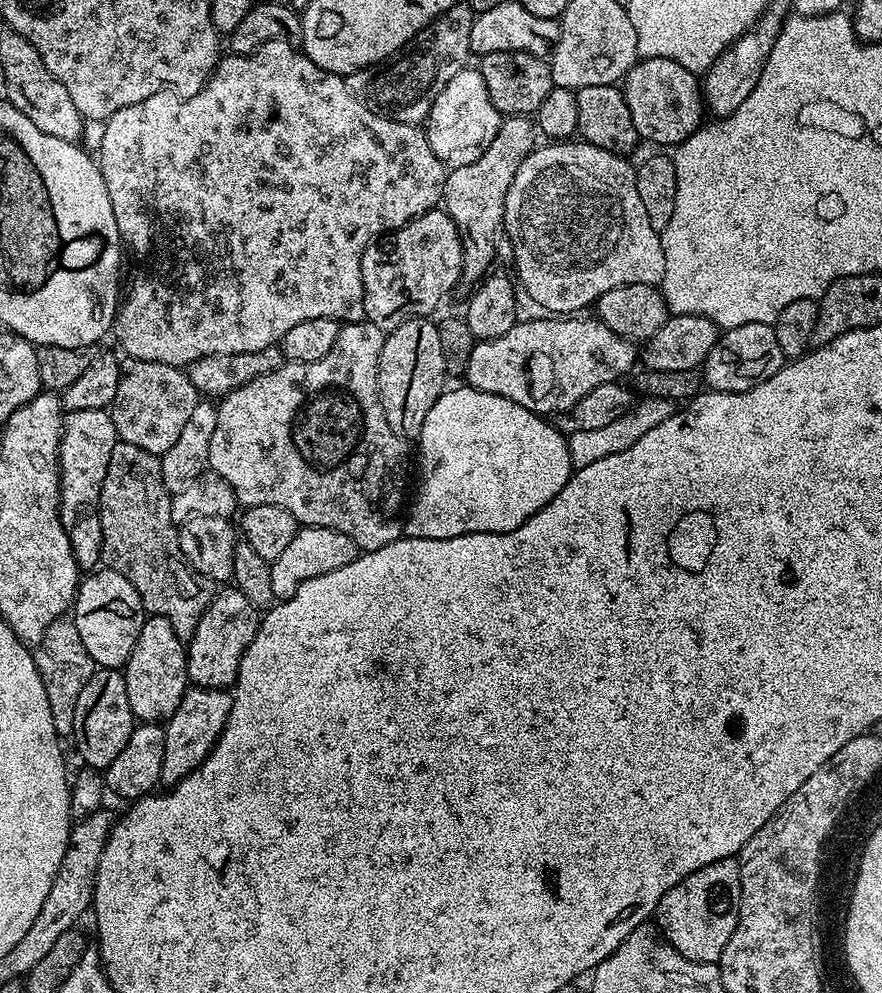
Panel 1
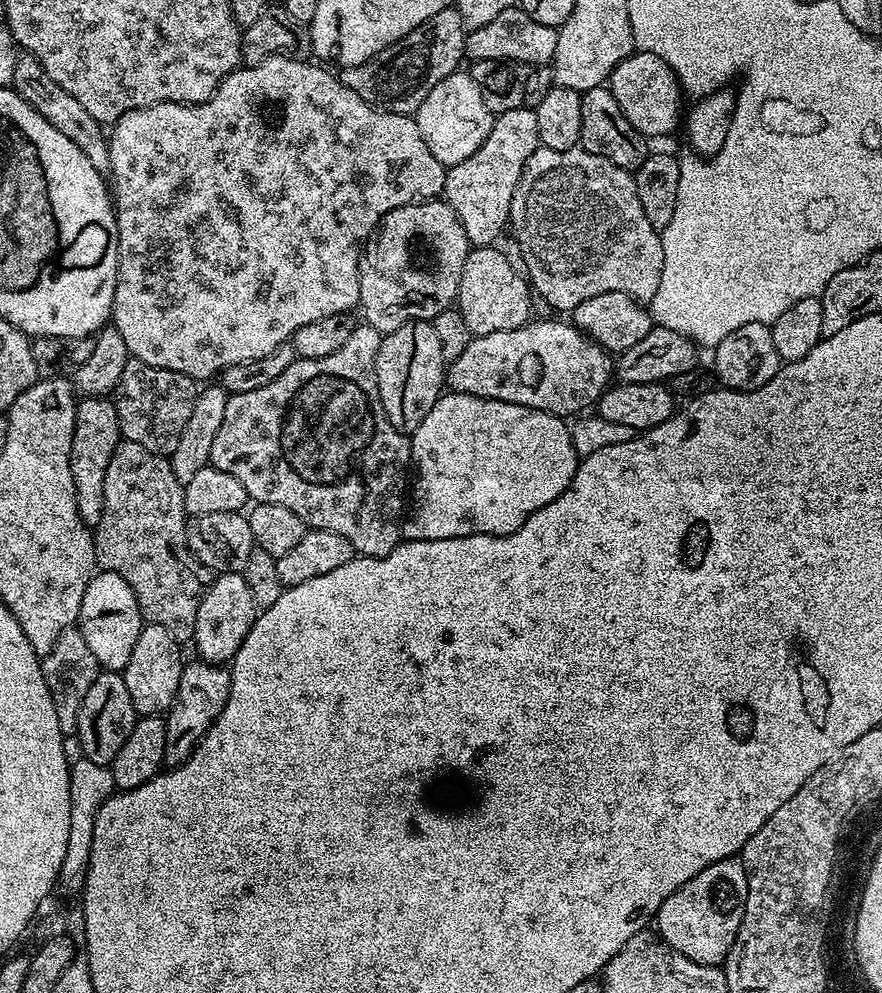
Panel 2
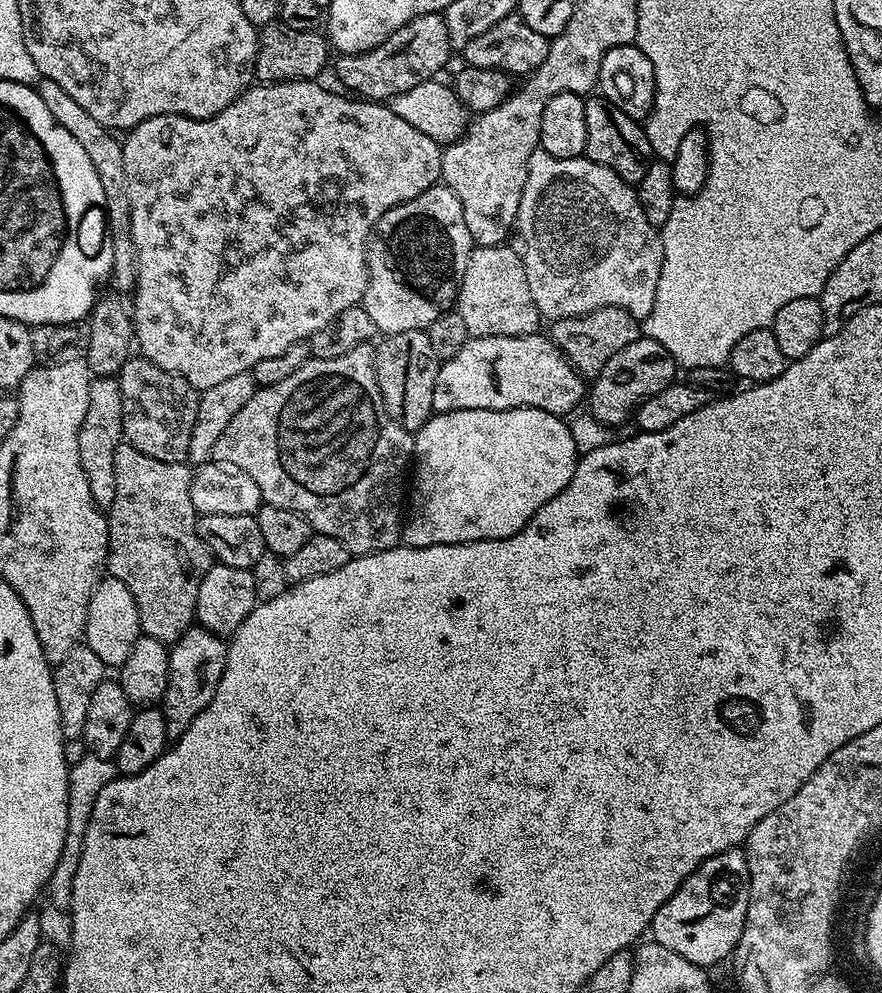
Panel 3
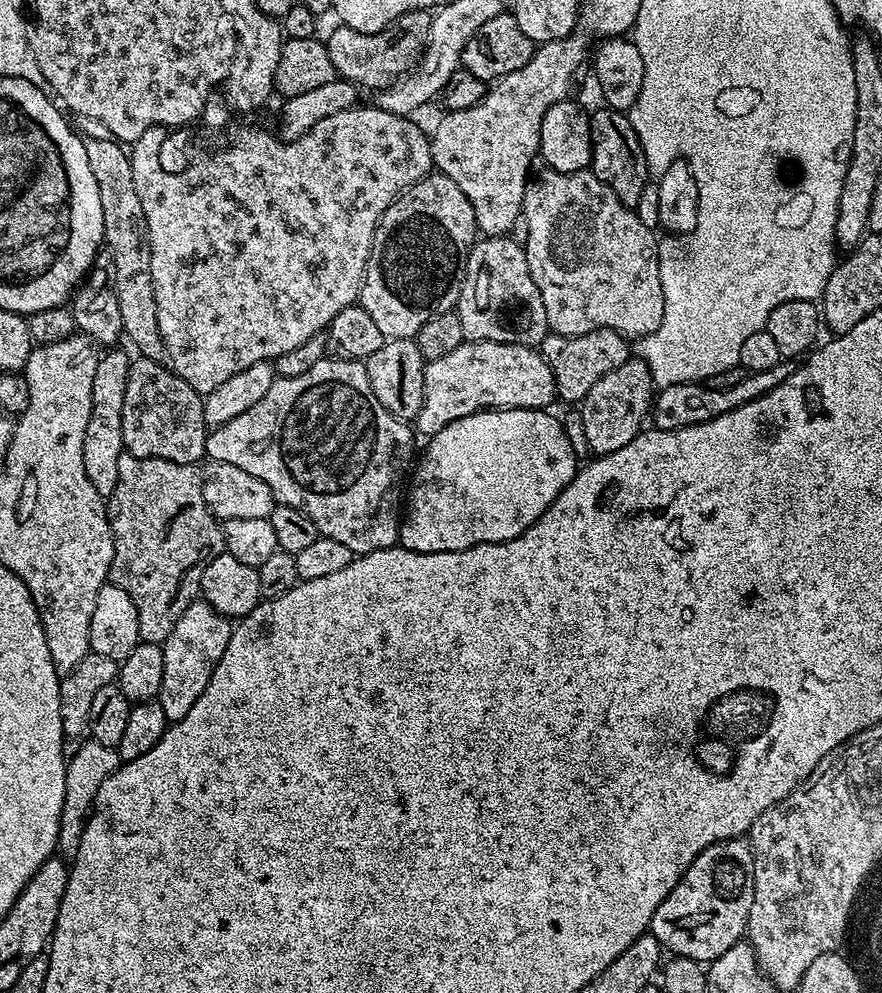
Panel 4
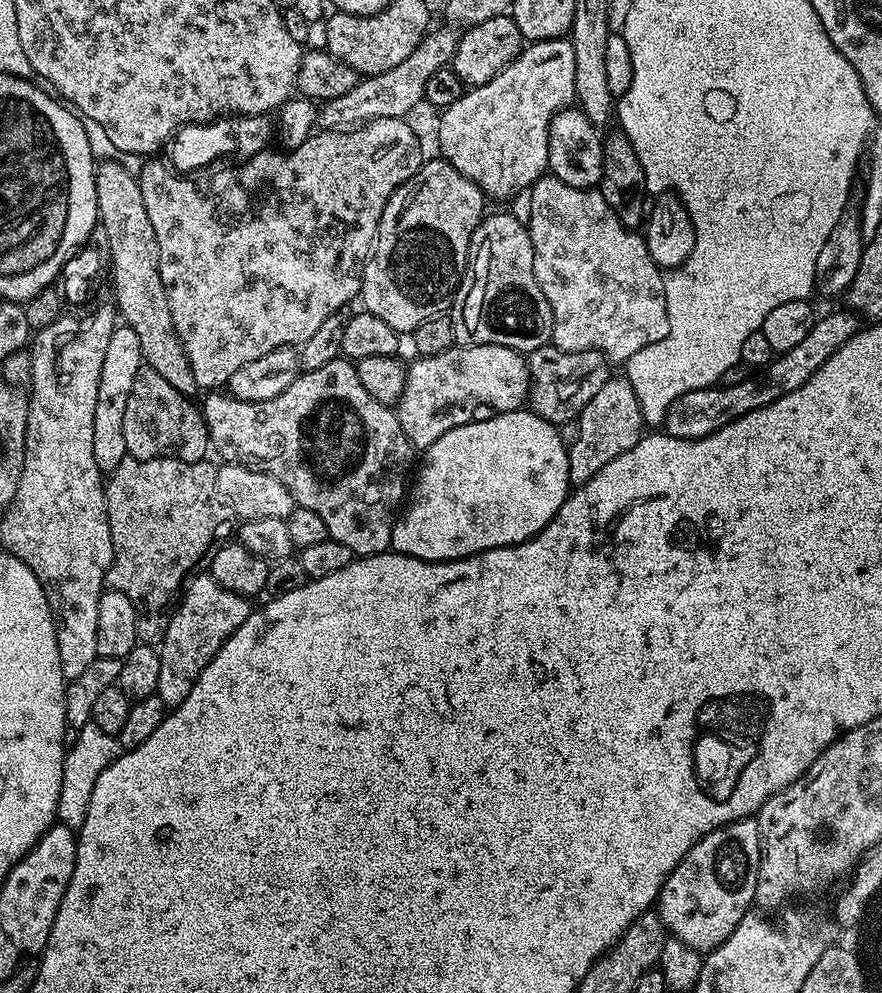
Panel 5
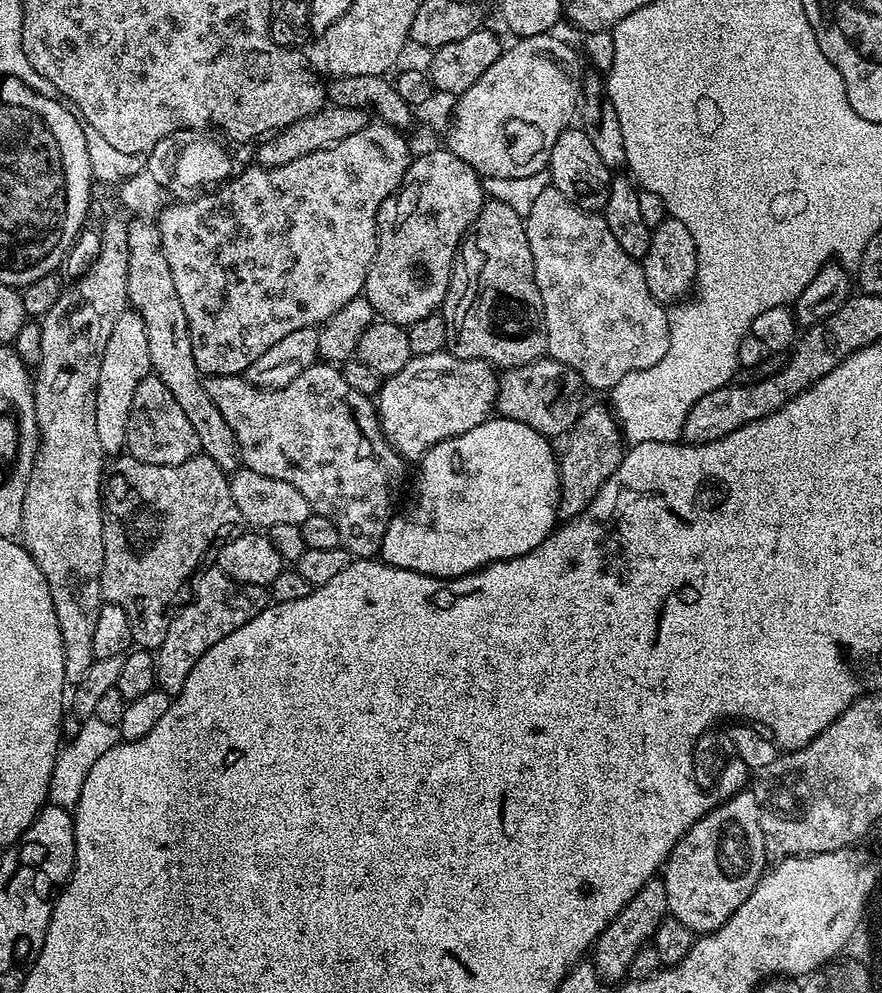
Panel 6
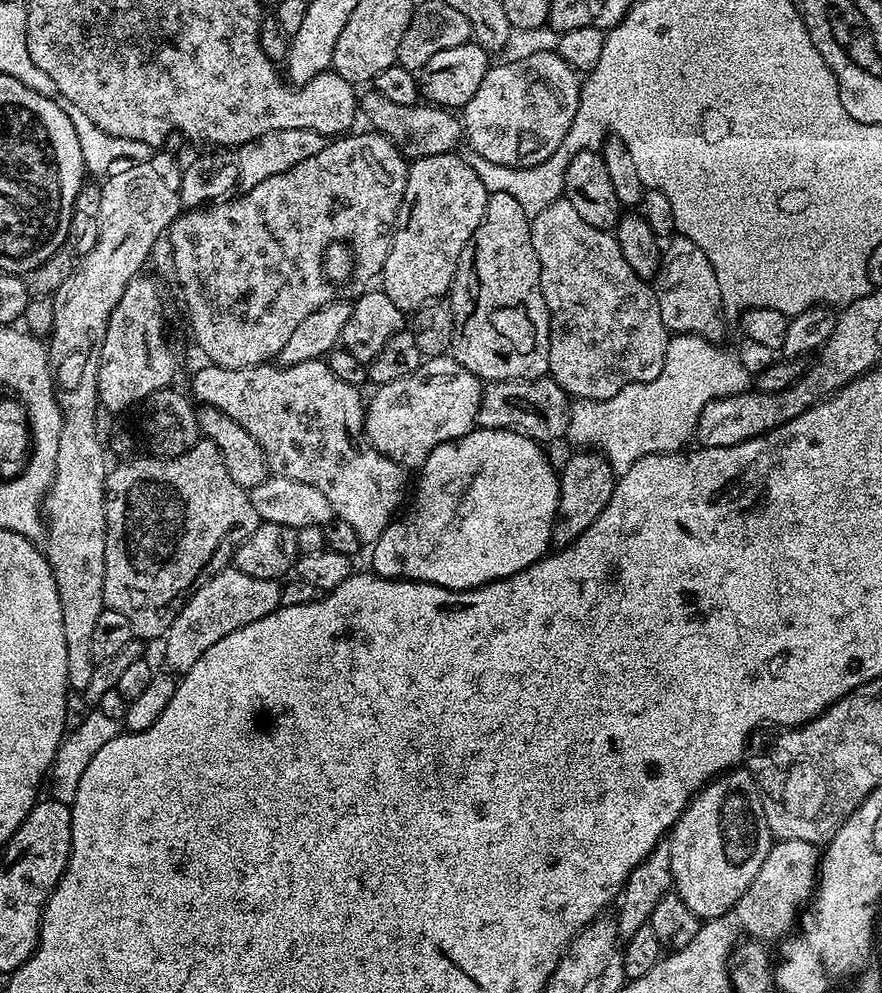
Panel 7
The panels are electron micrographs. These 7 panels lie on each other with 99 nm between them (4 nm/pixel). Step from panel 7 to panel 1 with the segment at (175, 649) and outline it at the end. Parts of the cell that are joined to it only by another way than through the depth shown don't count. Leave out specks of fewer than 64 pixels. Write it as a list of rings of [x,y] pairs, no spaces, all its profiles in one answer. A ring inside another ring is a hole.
[[[189,687],[184,693],[178,710],[167,720],[164,728],[166,738],[166,754],[162,754],[162,774],[160,784],[171,786],[203,764],[204,759],[212,753],[212,748],[218,742],[232,709],[231,691],[222,688]]]

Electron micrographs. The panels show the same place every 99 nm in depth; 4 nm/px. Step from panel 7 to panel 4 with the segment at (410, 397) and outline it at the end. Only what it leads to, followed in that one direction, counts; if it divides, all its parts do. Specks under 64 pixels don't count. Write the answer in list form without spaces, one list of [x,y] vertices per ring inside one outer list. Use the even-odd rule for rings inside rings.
[[[469,340],[443,358],[425,363],[422,410],[418,410],[414,428],[419,435],[421,432],[424,438],[430,438],[438,434],[438,430],[450,426],[450,422],[475,412],[497,408],[547,409],[548,403],[557,396],[551,368],[536,348]]]

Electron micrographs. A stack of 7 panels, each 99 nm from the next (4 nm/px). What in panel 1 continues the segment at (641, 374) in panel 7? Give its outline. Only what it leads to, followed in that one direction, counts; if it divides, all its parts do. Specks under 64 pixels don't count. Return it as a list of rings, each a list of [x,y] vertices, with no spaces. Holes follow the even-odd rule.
[[[548,142],[532,149],[532,153],[521,162],[518,174],[506,194],[504,207],[503,231],[508,231],[508,240],[512,243],[512,256],[516,259],[516,272],[520,275],[519,287],[528,291],[528,296],[540,308],[545,308],[548,314],[576,314],[579,308],[595,305],[607,291],[615,287],[624,287],[632,283],[659,285],[666,274],[666,258],[662,254],[660,232],[650,226],[649,215],[641,203],[638,186],[635,184],[636,169],[625,157],[617,156],[615,152],[607,152],[587,142]]]

